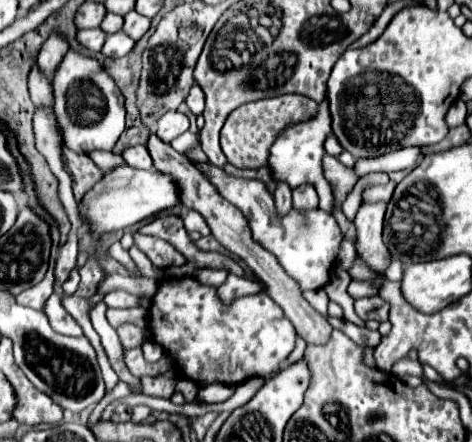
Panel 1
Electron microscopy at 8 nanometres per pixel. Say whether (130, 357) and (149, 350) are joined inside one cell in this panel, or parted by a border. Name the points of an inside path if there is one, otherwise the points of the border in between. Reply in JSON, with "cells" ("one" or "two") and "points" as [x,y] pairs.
{"cells":"two","points":[[141,346],[144,359],[150,364],[161,360],[166,353]]}

